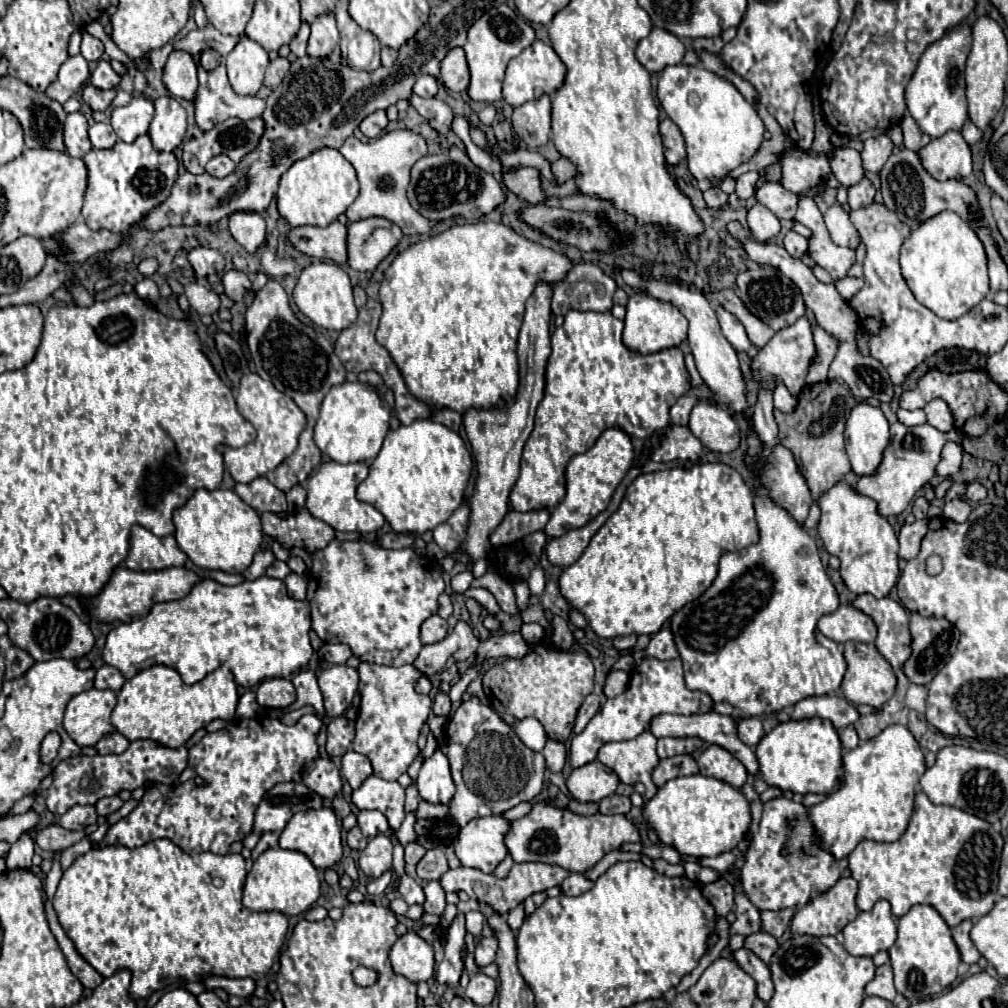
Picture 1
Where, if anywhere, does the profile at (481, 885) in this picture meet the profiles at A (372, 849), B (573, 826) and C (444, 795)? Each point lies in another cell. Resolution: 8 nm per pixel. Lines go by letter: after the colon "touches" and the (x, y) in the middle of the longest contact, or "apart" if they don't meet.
A: apart
B: touches (544, 863)
C: apart

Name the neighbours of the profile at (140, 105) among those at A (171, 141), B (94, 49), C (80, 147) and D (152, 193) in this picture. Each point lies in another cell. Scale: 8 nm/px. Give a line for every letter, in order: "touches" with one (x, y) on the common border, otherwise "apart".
A: touches (151, 117)
B: apart
C: apart
D: touches (131, 141)

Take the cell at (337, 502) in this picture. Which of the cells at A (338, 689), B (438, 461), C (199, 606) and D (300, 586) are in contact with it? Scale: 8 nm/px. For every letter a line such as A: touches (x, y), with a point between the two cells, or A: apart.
A: apart
B: touches (366, 502)
C: apart
D: apart

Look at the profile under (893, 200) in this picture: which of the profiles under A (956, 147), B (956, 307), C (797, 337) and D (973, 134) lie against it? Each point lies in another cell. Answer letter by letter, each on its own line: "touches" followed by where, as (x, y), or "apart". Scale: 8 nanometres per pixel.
A: touches (932, 175)
B: touches (938, 213)
C: apart
D: apart

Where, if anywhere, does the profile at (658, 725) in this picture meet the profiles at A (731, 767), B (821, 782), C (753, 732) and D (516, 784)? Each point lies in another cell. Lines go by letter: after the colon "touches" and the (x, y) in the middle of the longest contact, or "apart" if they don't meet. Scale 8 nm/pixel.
A: touches (730, 753)
B: touches (758, 762)
C: touches (740, 738)
D: apart

